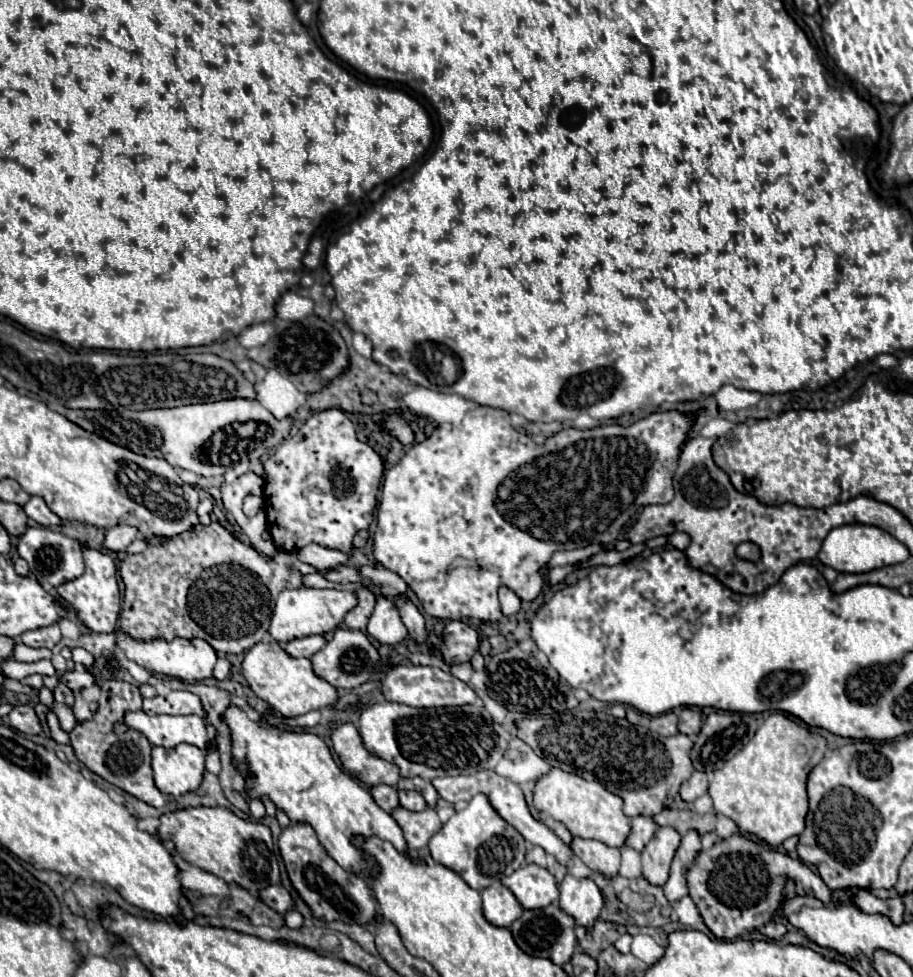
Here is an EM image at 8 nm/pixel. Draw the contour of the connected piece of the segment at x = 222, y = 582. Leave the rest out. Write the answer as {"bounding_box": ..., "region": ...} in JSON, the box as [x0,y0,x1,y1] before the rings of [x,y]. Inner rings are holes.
{"bounding_box":[119,522,315,654],"region":[[[211,522],[209,526],[197,526],[189,532],[177,536],[177,540],[169,540],[165,546],[149,546],[143,554],[127,556],[119,566],[125,598],[123,610],[119,618],[119,626],[123,632],[129,632],[133,638],[151,640],[151,638],[201,638],[213,646],[219,654],[241,654],[253,644],[261,642],[265,632],[269,630],[269,614],[275,608],[277,596],[285,588],[301,588],[303,576],[312,574],[315,568],[297,560],[295,554],[279,550],[275,558],[267,558],[259,554],[253,546],[239,542],[225,526],[219,522]]]}

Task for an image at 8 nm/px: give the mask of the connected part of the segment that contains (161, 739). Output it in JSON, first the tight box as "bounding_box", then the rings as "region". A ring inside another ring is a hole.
{"bounding_box":[125,712,209,750],"region":[[[127,712],[125,722],[143,732],[153,746],[173,748],[181,742],[199,746],[201,750],[209,746],[205,722],[199,716],[147,716],[145,712]]]}

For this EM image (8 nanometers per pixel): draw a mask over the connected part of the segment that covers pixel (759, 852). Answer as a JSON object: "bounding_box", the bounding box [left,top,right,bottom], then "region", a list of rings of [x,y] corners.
{"bounding_box":[687,834,857,940],"region":[[[741,834],[729,836],[727,840],[715,844],[711,850],[701,852],[689,868],[687,886],[689,896],[693,898],[705,926],[713,932],[713,936],[721,940],[735,940],[741,934],[751,932],[773,918],[773,914],[781,906],[785,876],[797,880],[797,892],[815,896],[825,904],[831,904],[833,900],[849,902],[849,894],[857,892],[857,888],[833,892],[801,860],[793,860],[787,854],[771,850],[763,842],[749,840]]]}

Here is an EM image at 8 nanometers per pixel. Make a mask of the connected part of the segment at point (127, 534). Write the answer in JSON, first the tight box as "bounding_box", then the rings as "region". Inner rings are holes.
{"bounding_box":[101,526,137,552],"region":[[[115,526],[115,528],[109,528],[105,532],[105,538],[103,538],[101,546],[105,550],[111,550],[111,552],[123,552],[135,538],[137,538],[137,530],[135,528]]]}

